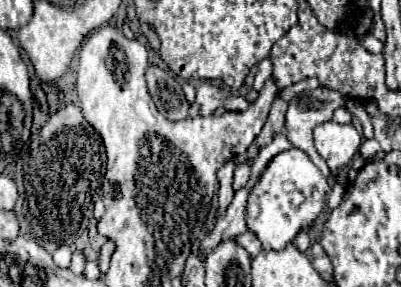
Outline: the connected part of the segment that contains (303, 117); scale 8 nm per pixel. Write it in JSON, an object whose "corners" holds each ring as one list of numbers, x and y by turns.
{"corners":[[318,87,290,99,286,111,286,135,292,139,294,145,308,153,308,157,326,177,330,177,330,169,312,145,312,131,316,125,330,121,334,109,344,107,344,103,346,97,340,91]]}

